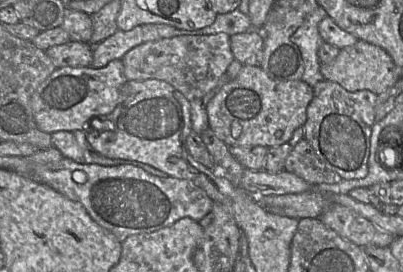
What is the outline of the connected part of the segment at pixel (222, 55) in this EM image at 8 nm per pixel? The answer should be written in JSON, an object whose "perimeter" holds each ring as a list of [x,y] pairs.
{"perimeter":[[[215,33],[209,35],[180,35],[145,42],[130,49],[123,56],[122,61],[124,74],[129,81],[143,81],[148,79],[163,80],[171,84],[191,101],[193,99],[202,99],[209,91],[224,81],[227,68],[234,59],[230,48],[230,36],[226,33]]]}

